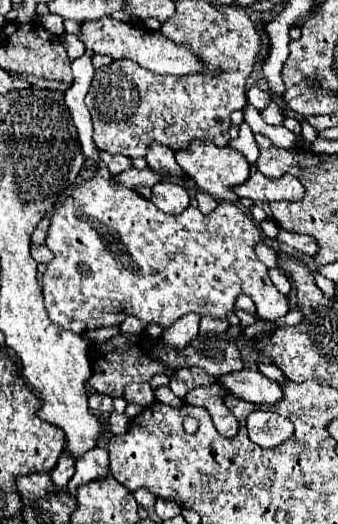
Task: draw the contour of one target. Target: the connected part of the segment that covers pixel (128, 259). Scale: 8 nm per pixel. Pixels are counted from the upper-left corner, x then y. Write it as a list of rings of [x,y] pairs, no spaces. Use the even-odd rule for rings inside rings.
[[[80,56],[72,62],[72,76],[74,76],[74,82],[72,82],[72,88],[64,94],[64,100],[66,100],[66,106],[70,110],[70,116],[72,116],[72,122],[74,126],[78,128],[78,140],[80,140],[80,146],[82,146],[82,152],[86,158],[94,160],[96,166],[98,166],[98,172],[96,176],[88,182],[88,184],[82,184],[78,188],[72,190],[72,194],[54,210],[54,214],[50,216],[50,228],[46,232],[46,246],[52,250],[54,258],[50,264],[46,264],[46,272],[44,272],[44,280],[42,280],[42,286],[44,286],[44,304],[46,304],[46,310],[48,310],[48,316],[54,324],[58,324],[60,328],[64,330],[74,330],[76,334],[82,334],[82,332],[88,332],[88,330],[96,330],[100,326],[118,326],[124,322],[126,316],[134,314],[138,316],[140,320],[144,320],[146,324],[152,324],[152,322],[158,322],[162,326],[170,326],[172,322],[176,322],[178,318],[182,318],[184,314],[198,314],[198,316],[212,316],[212,318],[220,318],[220,320],[226,320],[226,316],[234,310],[234,302],[236,302],[236,296],[238,294],[246,294],[254,300],[256,304],[256,312],[260,318],[264,320],[276,320],[280,316],[284,316],[290,306],[288,306],[288,298],[282,296],[276,286],[270,282],[268,278],[268,268],[258,260],[258,256],[254,254],[254,244],[260,242],[260,230],[256,228],[256,224],[240,210],[236,208],[232,202],[220,202],[218,208],[210,214],[210,216],[204,216],[198,208],[194,206],[188,206],[182,214],[162,214],[150,200],[142,198],[138,192],[134,192],[132,188],[126,188],[122,184],[114,184],[112,182],[112,174],[110,170],[102,164],[100,160],[100,150],[94,146],[92,142],[92,120],[90,120],[90,112],[86,110],[86,104],[84,104],[84,96],[86,96],[86,90],[90,88],[90,82],[92,82],[92,74],[94,74],[94,66],[90,62],[90,56]]]

